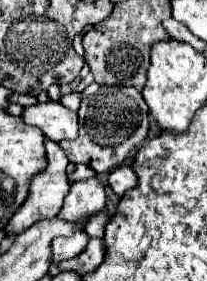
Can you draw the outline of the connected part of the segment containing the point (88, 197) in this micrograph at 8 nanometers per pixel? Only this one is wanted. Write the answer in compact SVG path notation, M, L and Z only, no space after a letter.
M97 177L71 183L71 189L65 197L63 209L59 211L59 219L67 223L83 221L101 213L105 207L105 187Z

